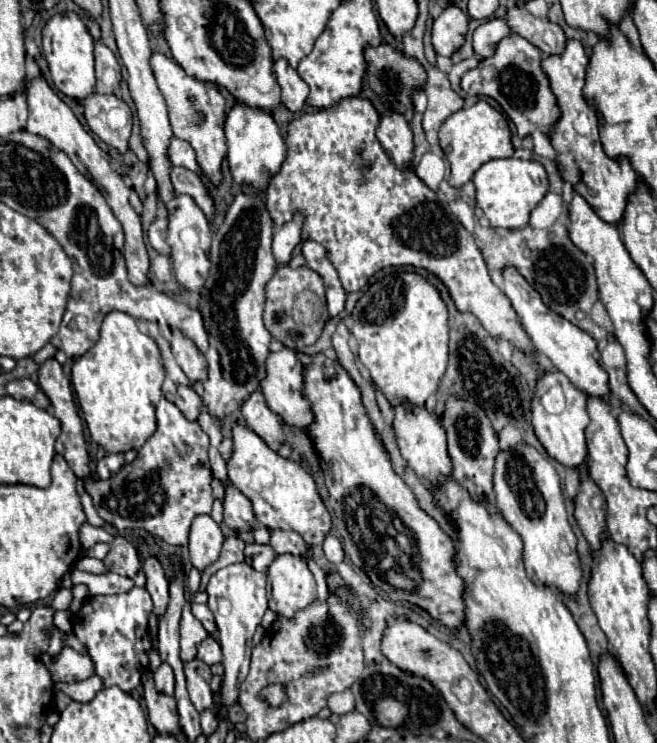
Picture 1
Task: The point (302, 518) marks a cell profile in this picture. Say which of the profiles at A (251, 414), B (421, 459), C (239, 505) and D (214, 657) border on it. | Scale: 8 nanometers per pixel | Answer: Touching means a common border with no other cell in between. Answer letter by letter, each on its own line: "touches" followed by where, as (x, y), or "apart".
A: touches (261, 438)
B: apart
C: touches (244, 496)
D: apart

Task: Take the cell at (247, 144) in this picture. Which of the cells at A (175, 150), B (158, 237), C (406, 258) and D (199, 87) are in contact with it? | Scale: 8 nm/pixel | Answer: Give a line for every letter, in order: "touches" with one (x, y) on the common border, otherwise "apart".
A: apart
B: apart
C: touches (281, 162)
D: touches (225, 134)

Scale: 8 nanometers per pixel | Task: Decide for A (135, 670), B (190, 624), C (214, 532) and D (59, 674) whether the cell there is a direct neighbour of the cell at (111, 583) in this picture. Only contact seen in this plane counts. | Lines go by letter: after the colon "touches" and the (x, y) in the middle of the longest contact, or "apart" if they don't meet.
A: touches (112, 594)
B: apart
C: apart
D: apart

